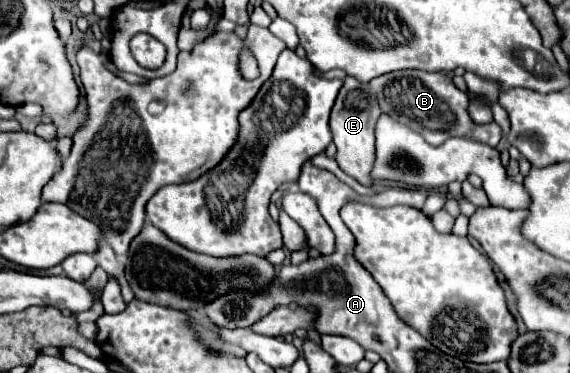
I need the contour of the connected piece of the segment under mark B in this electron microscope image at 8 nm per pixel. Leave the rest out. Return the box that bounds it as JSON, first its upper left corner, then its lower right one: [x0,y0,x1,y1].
[369,71,501,147]

